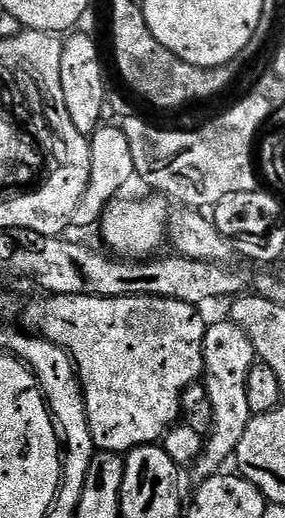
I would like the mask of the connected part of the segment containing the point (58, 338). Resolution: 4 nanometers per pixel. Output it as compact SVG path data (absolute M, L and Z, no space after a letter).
M53 295L43 296L43 301L34 301L26 309L26 321L31 325L31 330L37 331L45 340L51 341L69 353L78 371L78 378L82 384L82 390L86 396L86 410L88 421L92 427L92 437L95 446L107 453L121 453L123 455L131 449L141 445L153 445L161 442L167 431L179 420L182 412L182 392L189 386L195 384L203 376L204 367L204 335L206 324L200 319L198 307L189 305L176 299L167 297L93 297L92 295Z

